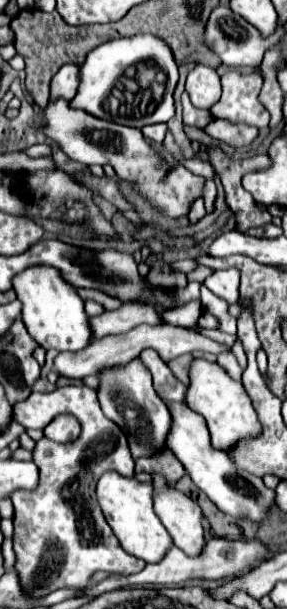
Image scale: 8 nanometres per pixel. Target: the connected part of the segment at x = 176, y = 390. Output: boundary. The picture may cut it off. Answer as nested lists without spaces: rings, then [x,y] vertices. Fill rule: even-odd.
[[[145,349],[139,355],[139,359],[151,371],[151,375],[153,375],[153,387],[155,387],[155,391],[157,391],[157,395],[161,399],[171,401],[171,403],[185,403],[185,391],[187,391],[187,387],[171,373],[169,365],[163,363],[163,359],[153,349]]]

